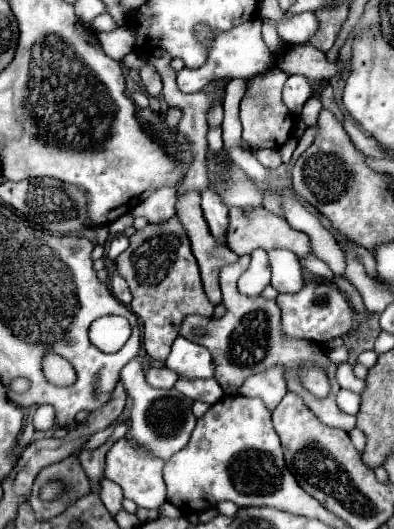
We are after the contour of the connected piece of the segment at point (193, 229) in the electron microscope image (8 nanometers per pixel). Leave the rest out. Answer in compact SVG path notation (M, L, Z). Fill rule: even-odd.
M186 192L184 196L178 196L176 212L178 212L180 222L184 224L184 228L188 232L190 242L192 242L192 252L194 252L194 256L198 260L198 266L200 266L200 272L202 272L202 284L204 284L206 296L214 306L218 306L222 302L222 294L220 294L220 286L218 286L218 272L220 272L222 266L226 266L230 262L236 262L238 254L234 254L224 242L214 240L214 236L210 234L210 228L208 228L208 224L204 220L202 208L200 208L200 192Z

